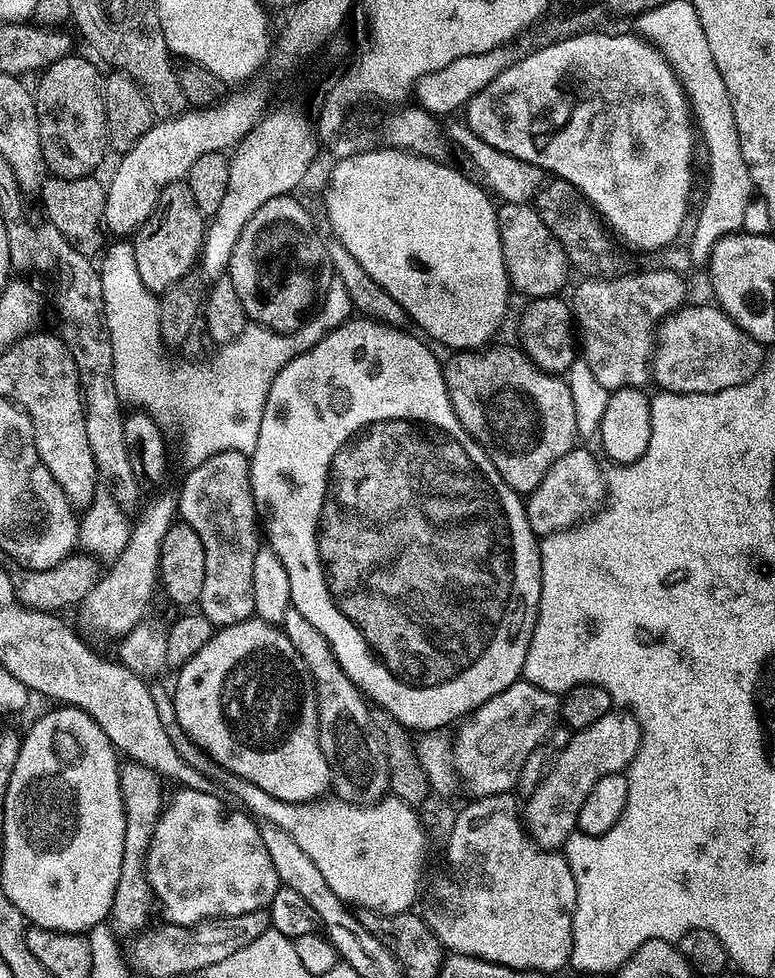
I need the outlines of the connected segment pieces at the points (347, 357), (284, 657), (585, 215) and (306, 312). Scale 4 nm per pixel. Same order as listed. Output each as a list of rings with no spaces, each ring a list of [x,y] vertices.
[[[350,318],[345,324],[340,324],[332,332],[326,333],[314,347],[303,352],[298,358],[294,358],[280,371],[278,378],[274,378],[274,382],[270,386],[270,394],[266,398],[266,406],[262,410],[262,426],[258,426],[258,442],[250,453],[252,493],[257,505],[262,506],[263,515],[264,512],[268,515],[265,520],[264,517],[262,520],[267,543],[274,550],[274,554],[278,554],[278,558],[282,558],[282,566],[286,566],[286,574],[290,578],[292,607],[298,610],[298,614],[302,614],[302,618],[307,618],[314,626],[318,626],[318,630],[322,630],[322,634],[326,634],[326,642],[330,642],[336,655],[336,661],[342,666],[345,674],[356,683],[357,688],[364,693],[365,697],[373,705],[389,712],[409,730],[444,728],[447,724],[452,723],[455,725],[457,721],[473,712],[475,708],[482,706],[490,698],[494,698],[494,694],[502,694],[502,690],[506,690],[506,686],[521,679],[526,654],[530,650],[530,642],[534,634],[536,615],[540,609],[540,545],[538,537],[528,521],[528,509],[525,501],[522,499],[521,493],[514,491],[504,481],[502,474],[498,474],[494,462],[490,462],[490,458],[482,450],[482,446],[478,446],[478,442],[464,429],[462,422],[458,422],[458,414],[454,414],[454,406],[450,402],[446,390],[441,361],[439,359],[436,361],[435,354],[427,348],[429,345],[419,335],[416,336],[411,336],[408,330],[403,327],[392,327],[365,318]]]
[[[253,618],[213,631],[210,642],[175,676],[172,708],[181,733],[227,772],[286,802],[320,798],[329,791],[332,775],[320,749],[316,687],[302,654],[290,646],[290,638],[277,625]]]
[[[552,178],[545,183],[537,194],[534,207],[550,226],[550,234],[560,240],[564,247],[564,252],[568,255],[569,265],[576,268],[588,278],[608,278],[613,275],[612,267],[616,264],[616,248],[612,245],[609,229],[599,212],[577,192],[576,188],[570,182],[559,178]]]
[[[292,194],[275,196],[266,202],[266,206],[259,208],[258,214],[246,222],[238,246],[234,246],[234,254],[230,254],[226,273],[234,282],[234,290],[238,290],[238,298],[242,298],[249,321],[285,334],[298,330],[320,311],[324,295],[334,279],[330,244],[320,237],[316,220],[308,213],[307,206],[299,204],[296,198]]]

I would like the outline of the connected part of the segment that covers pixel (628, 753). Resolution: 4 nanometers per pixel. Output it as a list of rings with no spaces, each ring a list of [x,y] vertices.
[[[613,710],[602,714],[598,722],[573,731],[570,742],[555,753],[542,782],[522,804],[522,823],[529,836],[544,851],[561,849],[565,841],[577,831],[578,814],[586,794],[594,790],[594,782],[611,772],[624,772],[640,745],[640,727],[627,710]]]

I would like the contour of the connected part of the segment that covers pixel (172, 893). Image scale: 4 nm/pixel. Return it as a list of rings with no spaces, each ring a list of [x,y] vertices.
[[[186,787],[179,789],[180,793],[172,800],[172,805],[167,805],[166,811],[160,817],[160,823],[155,825],[152,841],[148,847],[148,859],[146,861],[146,871],[149,881],[160,896],[164,899],[164,917],[163,919],[170,924],[196,924],[199,920],[203,920],[210,916],[233,916],[234,914],[250,914],[259,908],[267,909],[272,903],[274,894],[282,885],[278,874],[275,873],[274,865],[270,860],[270,853],[266,850],[260,833],[261,825],[247,811],[241,810],[239,807],[227,808],[223,804],[223,799],[214,794],[202,794],[198,790],[190,790]]]

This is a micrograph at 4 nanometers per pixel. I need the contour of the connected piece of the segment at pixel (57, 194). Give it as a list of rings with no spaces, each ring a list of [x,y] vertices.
[[[49,175],[38,193],[44,202],[44,212],[48,215],[45,216],[47,223],[55,226],[62,234],[62,238],[66,238],[66,242],[70,242],[70,246],[74,246],[74,250],[78,250],[83,256],[89,258],[95,257],[95,252],[98,251],[97,253],[99,253],[106,244],[106,239],[104,240],[104,236],[106,237],[106,229],[104,227],[106,188],[103,183],[99,184],[96,179],[95,175],[70,178],[69,180],[61,176]]]

